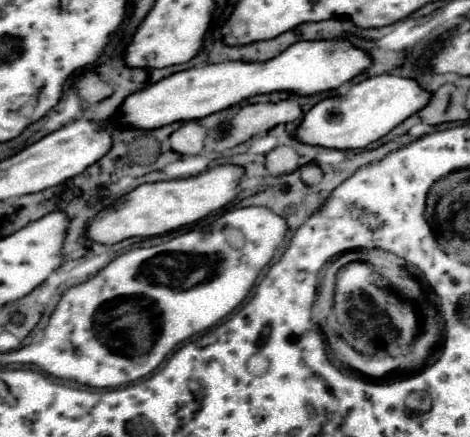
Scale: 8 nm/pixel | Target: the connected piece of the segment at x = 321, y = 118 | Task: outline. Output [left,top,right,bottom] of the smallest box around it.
[296,75,432,149]

